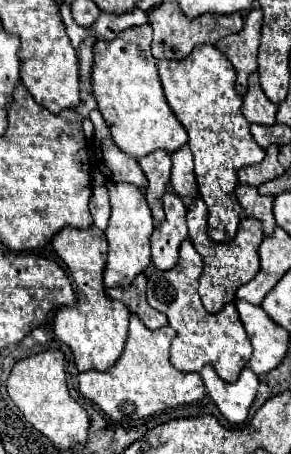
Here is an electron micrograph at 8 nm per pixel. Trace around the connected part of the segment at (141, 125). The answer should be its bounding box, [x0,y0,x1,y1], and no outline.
[92,23,188,161]

